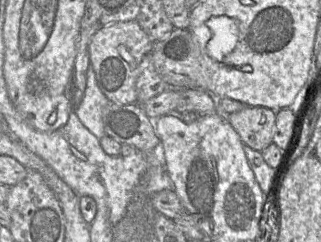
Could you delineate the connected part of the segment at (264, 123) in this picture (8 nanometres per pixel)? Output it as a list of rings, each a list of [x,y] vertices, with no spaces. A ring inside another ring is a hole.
[[[246,106],[227,116],[228,122],[250,148],[262,151],[273,142],[276,111],[260,106]]]

